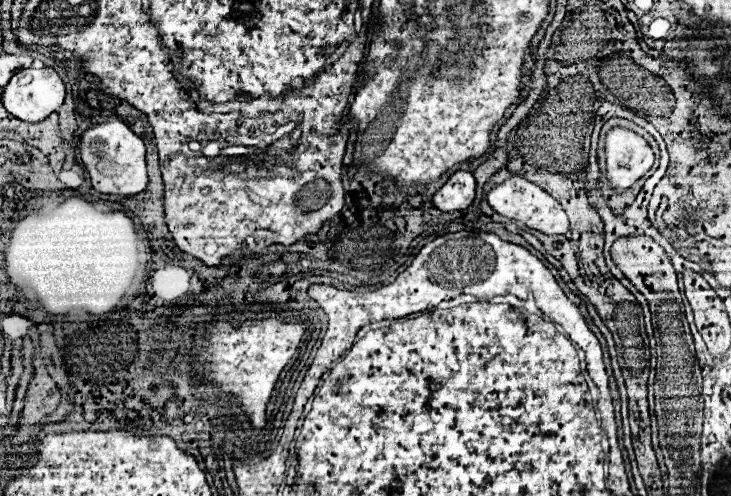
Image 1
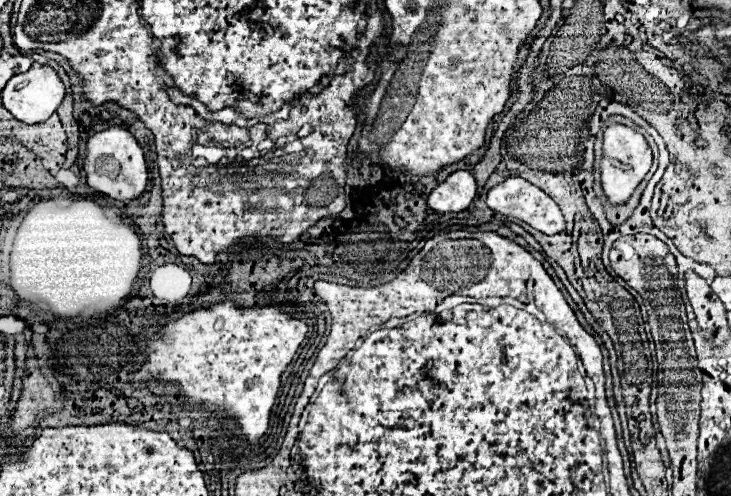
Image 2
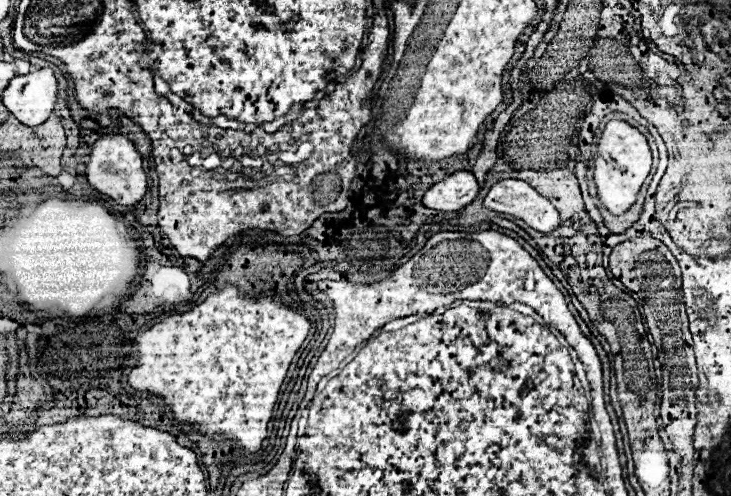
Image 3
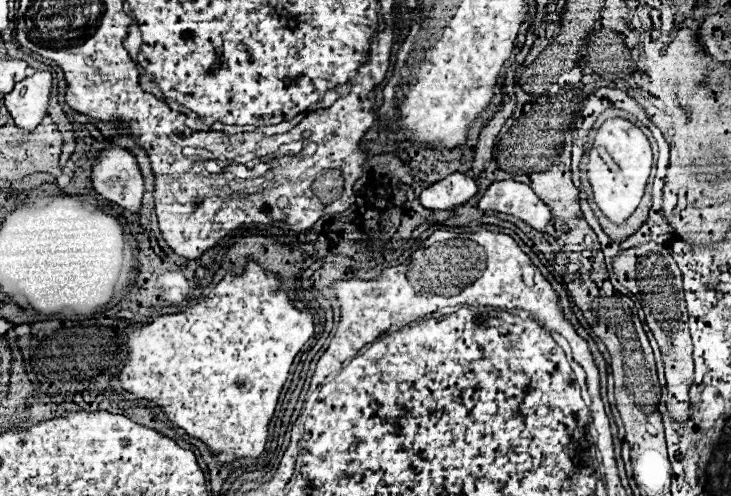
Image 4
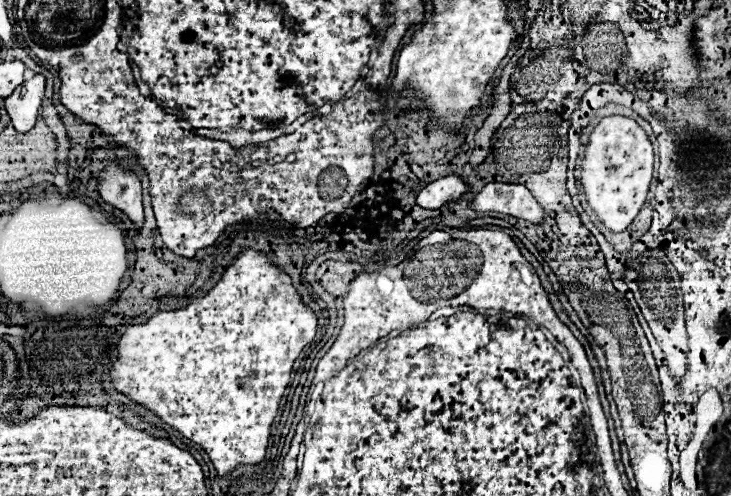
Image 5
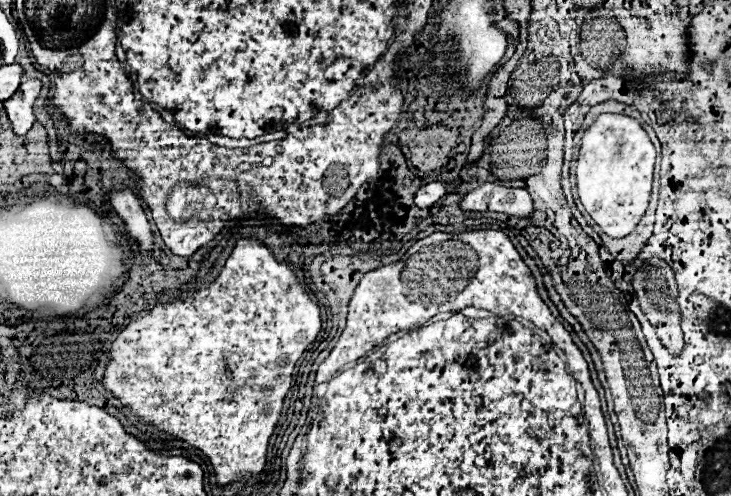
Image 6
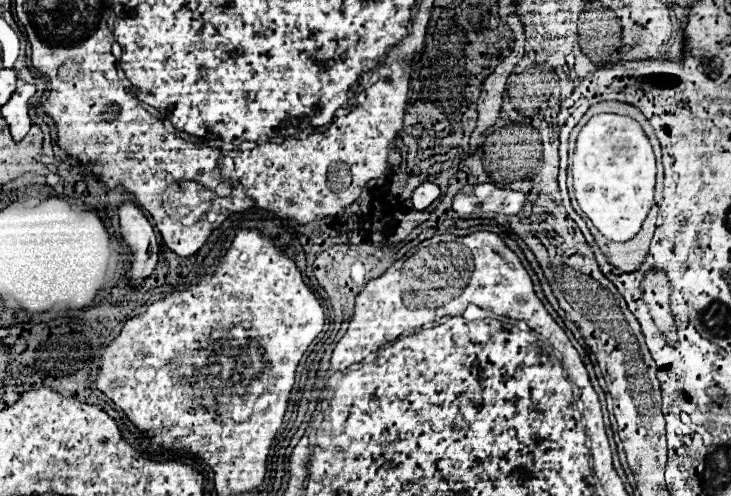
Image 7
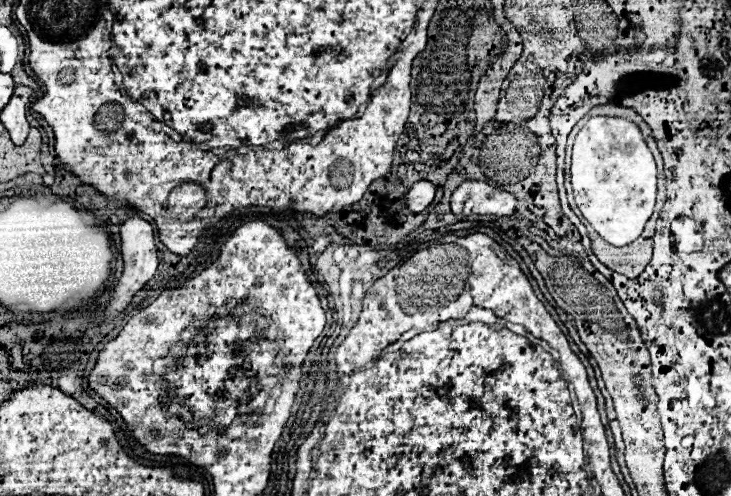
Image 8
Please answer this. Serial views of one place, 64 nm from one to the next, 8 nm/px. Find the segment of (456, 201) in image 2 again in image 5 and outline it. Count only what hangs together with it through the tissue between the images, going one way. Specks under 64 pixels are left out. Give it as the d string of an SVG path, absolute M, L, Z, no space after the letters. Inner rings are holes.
M446 176L440 178L432 184L428 184L416 198L418 206L426 208L426 210L436 210L442 208L444 204L448 204L450 200L460 200L464 194L470 192L470 184L464 182L462 176Z

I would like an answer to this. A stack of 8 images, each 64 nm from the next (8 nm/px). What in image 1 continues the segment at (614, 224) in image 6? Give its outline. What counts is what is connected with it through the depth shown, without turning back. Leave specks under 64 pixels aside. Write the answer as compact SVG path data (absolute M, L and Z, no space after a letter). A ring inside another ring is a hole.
M612 128L606 134L606 170L612 188L630 188L652 164L654 152L642 136L626 128Z

